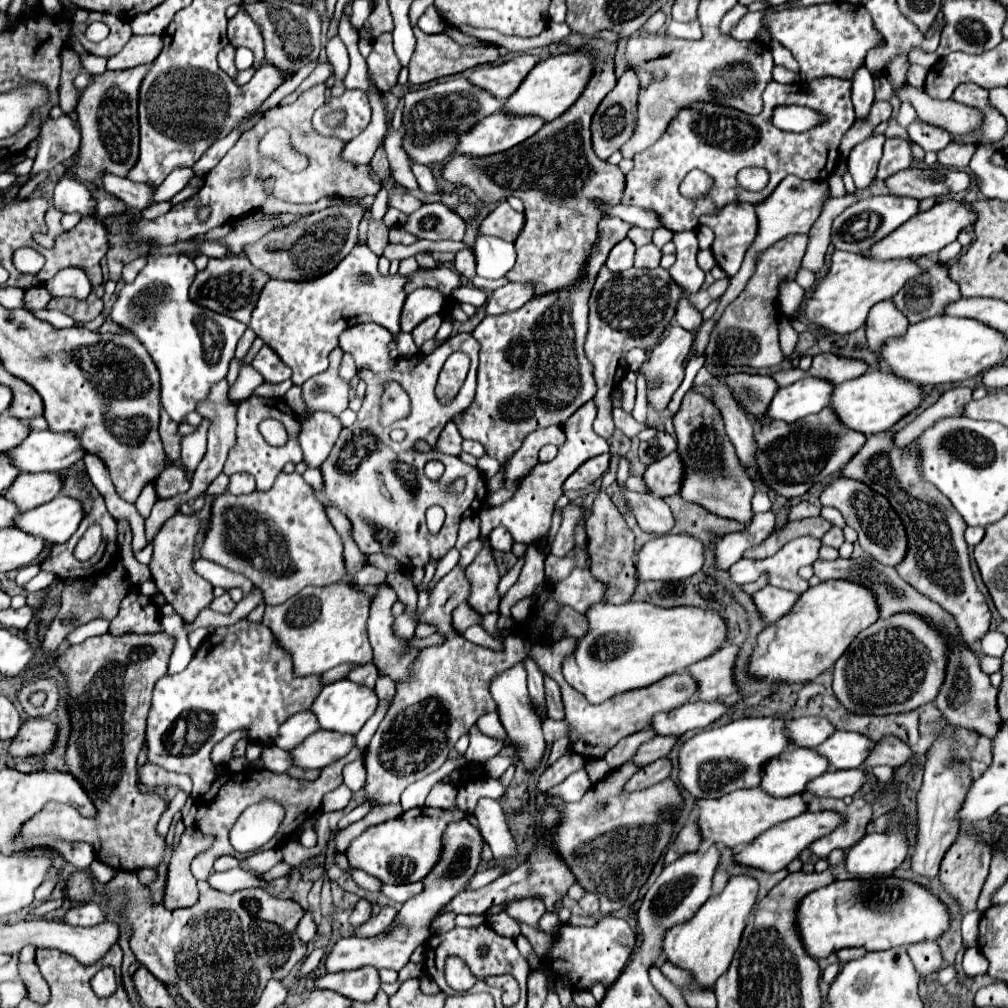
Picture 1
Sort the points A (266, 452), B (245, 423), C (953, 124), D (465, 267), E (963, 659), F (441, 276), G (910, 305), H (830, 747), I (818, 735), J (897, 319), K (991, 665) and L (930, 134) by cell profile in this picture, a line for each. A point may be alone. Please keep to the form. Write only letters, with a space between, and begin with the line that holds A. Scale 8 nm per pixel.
A B
C
D
E
F
G
H
I
J
K
L

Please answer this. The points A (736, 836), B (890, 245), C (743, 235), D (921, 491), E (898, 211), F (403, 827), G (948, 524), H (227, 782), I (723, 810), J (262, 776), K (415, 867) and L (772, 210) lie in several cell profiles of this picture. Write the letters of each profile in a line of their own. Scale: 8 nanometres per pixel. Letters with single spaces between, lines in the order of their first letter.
A I
B
C
D G
E
F K
H J
L

